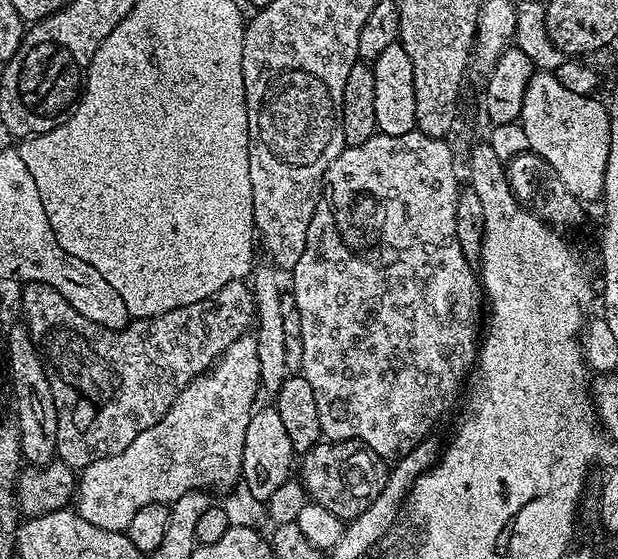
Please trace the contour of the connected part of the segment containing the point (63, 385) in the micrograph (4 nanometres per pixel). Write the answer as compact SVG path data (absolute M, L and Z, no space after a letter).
M241 281L222 285L222 289L218 289L218 293L210 293L210 297L206 297L202 301L194 301L194 305L182 305L178 309L170 309L170 313L162 313L149 319L132 319L122 330L111 331L82 317L82 313L78 313L78 309L74 309L74 305L70 305L70 301L66 301L66 297L62 297L62 293L58 293L50 285L26 283L23 284L21 291L24 291L20 295L20 307L24 310L22 319L27 326L28 335L39 349L41 359L44 360L46 377L50 381L50 393L54 393L54 409L58 413L55 458L73 469L86 468L94 461L102 461L102 457L114 457L114 453L122 453L122 449L126 449L126 445L130 445L130 441L134 441L134 437L138 437L138 433L146 433L146 429L153 427L168 412L170 405L174 405L178 393L182 393L182 389L186 389L186 385L190 385L197 377L210 370L216 364L216 360L224 356L226 349L230 349L230 345L234 345L234 341L238 341L238 337L246 334L253 326L256 313L253 288L247 282Z

